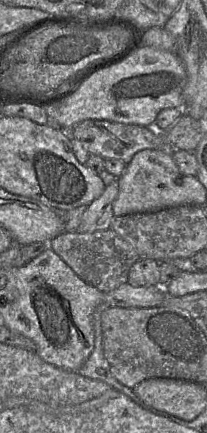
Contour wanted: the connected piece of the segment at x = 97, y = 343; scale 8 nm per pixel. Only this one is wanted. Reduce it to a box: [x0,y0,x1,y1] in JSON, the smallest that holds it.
[77,302,148,409]

